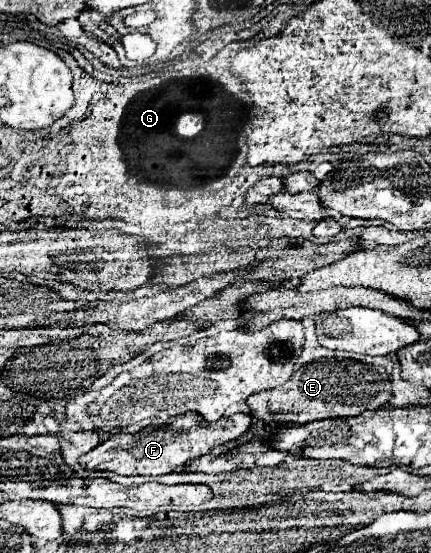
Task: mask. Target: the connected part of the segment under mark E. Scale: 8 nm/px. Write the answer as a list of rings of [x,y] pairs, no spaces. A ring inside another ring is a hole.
[[[325,359],[313,361],[297,369],[291,379],[275,389],[259,391],[245,399],[249,413],[267,425],[281,423],[309,423],[329,417],[361,415],[365,409],[375,411],[391,397],[389,375],[383,367],[367,365],[353,359]]]

